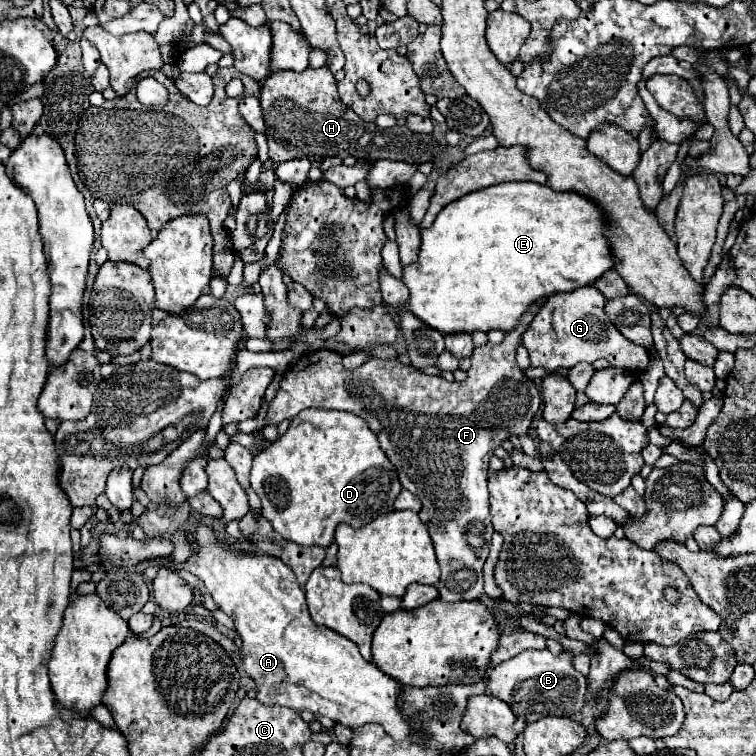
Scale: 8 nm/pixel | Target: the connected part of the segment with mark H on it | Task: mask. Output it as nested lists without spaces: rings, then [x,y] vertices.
[[[327,65],[319,69],[305,69],[303,73],[293,71],[277,71],[267,77],[265,85],[261,87],[261,109],[265,119],[265,135],[269,141],[269,163],[281,163],[289,159],[307,157],[311,161],[325,159],[325,157],[357,157],[357,159],[397,159],[407,161],[411,165],[433,163],[439,165],[439,159],[445,151],[445,139],[439,133],[433,135],[419,135],[409,131],[407,127],[395,125],[393,129],[379,129],[375,123],[361,121],[337,95],[337,81]]]

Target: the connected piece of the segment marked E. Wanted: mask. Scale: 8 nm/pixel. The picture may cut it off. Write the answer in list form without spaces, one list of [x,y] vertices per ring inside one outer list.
[[[499,183],[475,193],[469,193],[453,203],[449,203],[433,221],[433,225],[429,229],[419,229],[421,233],[421,247],[419,247],[419,259],[411,265],[403,267],[403,283],[409,287],[409,311],[413,315],[417,315],[421,321],[425,321],[425,325],[429,325],[431,329],[437,329],[443,335],[449,333],[473,333],[473,331],[491,331],[491,329],[501,329],[501,331],[511,331],[517,321],[521,319],[521,315],[531,307],[533,301],[541,299],[541,297],[549,297],[553,293],[559,291],[573,291],[577,287],[585,287],[591,281],[599,279],[605,271],[613,269],[613,257],[609,251],[609,241],[605,239],[603,233],[605,227],[605,219],[601,209],[577,195],[577,193],[557,193],[553,191],[549,185],[539,185],[539,183]]]

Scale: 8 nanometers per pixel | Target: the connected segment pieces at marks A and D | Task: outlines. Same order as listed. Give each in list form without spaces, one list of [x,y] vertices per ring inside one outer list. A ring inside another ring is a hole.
[[[207,525],[195,527],[193,537],[199,551],[185,561],[183,569],[197,575],[221,611],[233,617],[243,639],[243,667],[255,679],[261,703],[321,713],[345,727],[379,723],[397,741],[413,733],[413,727],[397,709],[399,683],[365,661],[353,641],[313,623],[305,593],[295,581],[295,573],[281,559],[239,555],[239,547],[223,545]]]
[[[305,409],[289,423],[285,435],[253,457],[251,487],[263,503],[261,515],[273,525],[273,529],[281,537],[305,547],[329,547],[339,523],[359,529],[375,517],[393,511],[393,501],[401,491],[397,471],[385,457],[375,433],[367,427],[367,423],[353,413],[327,409]]]

